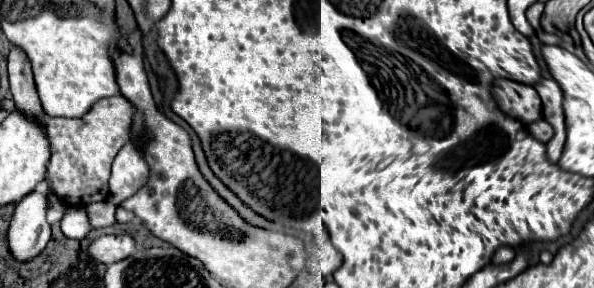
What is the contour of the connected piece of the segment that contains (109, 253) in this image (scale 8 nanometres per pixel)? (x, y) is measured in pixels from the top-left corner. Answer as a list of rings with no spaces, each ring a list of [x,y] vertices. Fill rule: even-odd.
[[[109,234],[109,236],[99,236],[93,240],[87,248],[87,256],[95,262],[101,262],[105,266],[123,260],[125,256],[131,256],[135,250],[135,240],[125,234]]]

